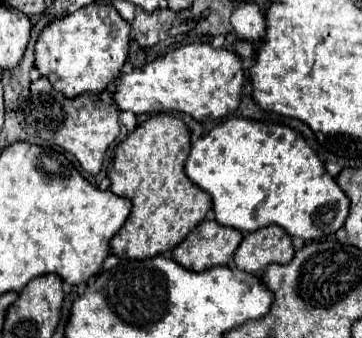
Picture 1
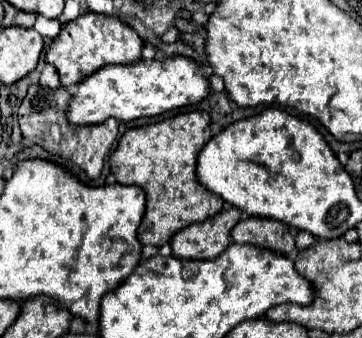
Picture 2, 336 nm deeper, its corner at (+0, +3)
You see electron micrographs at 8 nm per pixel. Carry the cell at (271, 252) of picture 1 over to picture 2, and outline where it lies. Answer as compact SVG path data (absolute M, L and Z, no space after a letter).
M248 216L240 220L236 228L232 228L232 242L258 244L288 256L294 252L296 234L298 234L298 228L292 228L284 222L278 222L272 218Z

